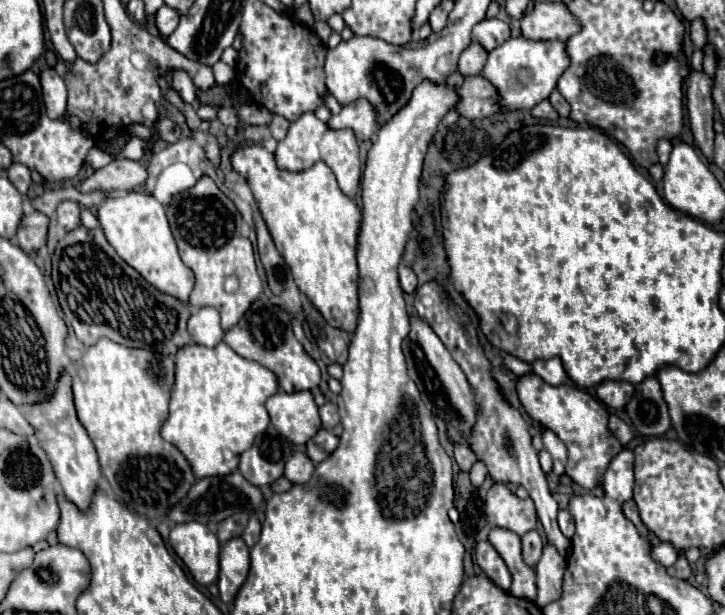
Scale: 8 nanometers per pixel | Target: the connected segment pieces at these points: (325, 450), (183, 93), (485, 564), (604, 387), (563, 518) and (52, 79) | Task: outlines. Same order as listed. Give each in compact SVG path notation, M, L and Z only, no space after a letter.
M320 429L308 443L306 443L306 453L308 457L314 461L314 465L318 465L320 461L324 461L336 447L338 447L338 437L326 429Z
M174 71L170 85L182 97L184 103L192 105L196 101L196 87L194 87L194 83L186 71Z
M480 541L476 545L476 563L500 589L504 589L504 591L510 589L512 575L506 567L504 559L498 555L498 551L488 541Z
M604 381L596 387L598 399L612 409L624 409L632 393L634 393L634 385L624 381Z
M568 509L558 511L558 527L560 527L564 537L570 539L574 535L574 521L572 521L572 515L568 513Z
M46 69L40 73L40 81L42 81L42 95L44 95L48 117L62 119L66 111L66 97L68 97L64 79L54 69Z

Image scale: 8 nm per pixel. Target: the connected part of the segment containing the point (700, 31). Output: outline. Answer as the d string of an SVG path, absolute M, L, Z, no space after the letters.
M700 19L698 21L694 21L692 23L692 27L690 27L690 39L692 39L692 49L696 51L696 49L704 49L704 45L706 45L706 31L704 31L704 23L700 23Z

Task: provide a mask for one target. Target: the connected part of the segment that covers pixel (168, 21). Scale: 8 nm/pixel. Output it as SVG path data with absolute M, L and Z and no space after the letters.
M160 7L156 13L156 27L162 37L168 37L178 27L178 21L180 15L176 15L176 11L172 11L170 7Z

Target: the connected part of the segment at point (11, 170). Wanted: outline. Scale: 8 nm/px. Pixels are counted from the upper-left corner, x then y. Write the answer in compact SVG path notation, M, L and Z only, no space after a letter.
M12 163L12 167L8 167L8 177L12 181L12 185L22 193L26 195L28 187L30 187L30 169L20 165L20 163Z

